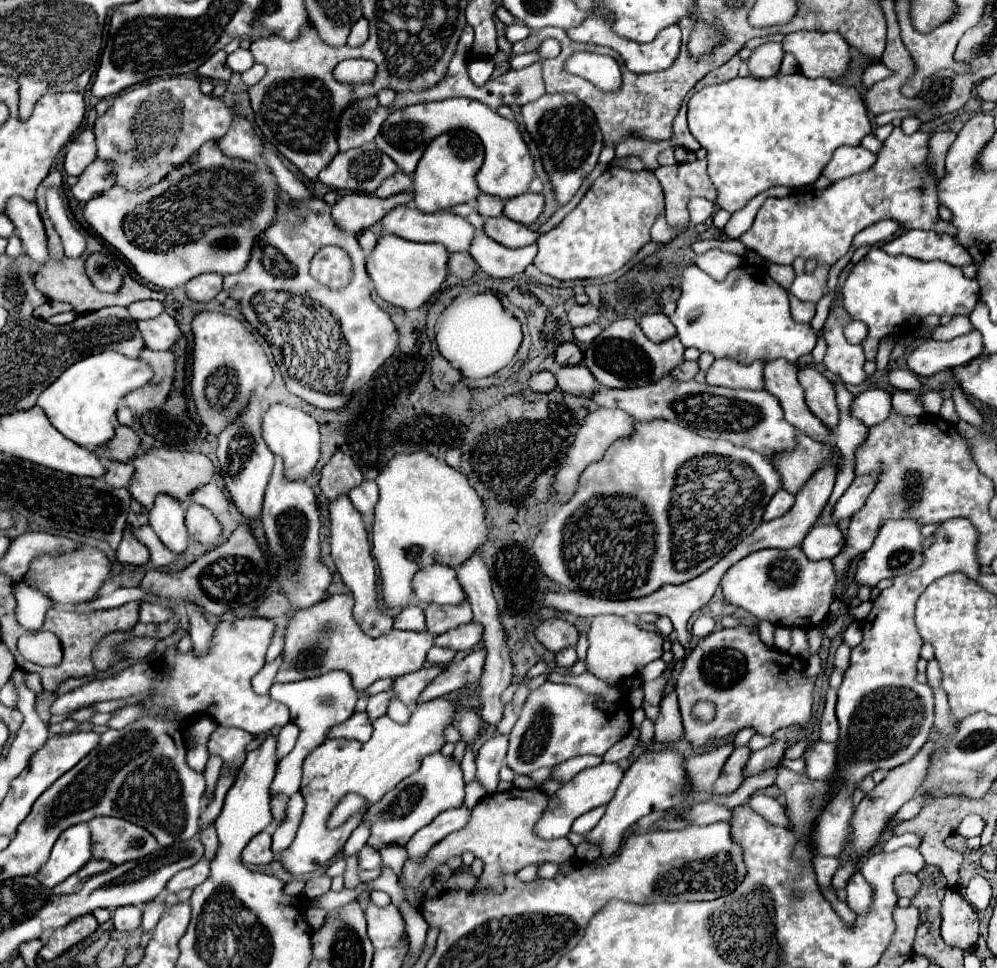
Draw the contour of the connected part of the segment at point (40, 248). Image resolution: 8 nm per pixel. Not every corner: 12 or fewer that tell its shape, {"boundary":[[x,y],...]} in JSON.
{"boundary":[[15,196],[5,214],[25,254],[39,266],[51,260],[37,204]]}

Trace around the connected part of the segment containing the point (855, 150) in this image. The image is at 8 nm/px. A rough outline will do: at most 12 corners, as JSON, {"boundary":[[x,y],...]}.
{"boundary":[[863,146],[833,152],[823,176],[837,182],[864,172],[875,154]]}

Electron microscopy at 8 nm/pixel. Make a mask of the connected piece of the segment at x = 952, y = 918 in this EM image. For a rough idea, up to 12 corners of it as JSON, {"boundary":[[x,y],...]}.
{"boundary":[[955,890],[943,900],[941,936],[973,950],[979,940],[975,908]]}

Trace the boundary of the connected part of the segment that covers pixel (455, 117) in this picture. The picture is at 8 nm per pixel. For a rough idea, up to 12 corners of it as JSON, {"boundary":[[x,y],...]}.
{"boundary":[[479,100],[421,102],[389,114],[377,146],[413,174],[437,130],[485,148],[481,192],[529,192],[533,156],[519,124]]}

